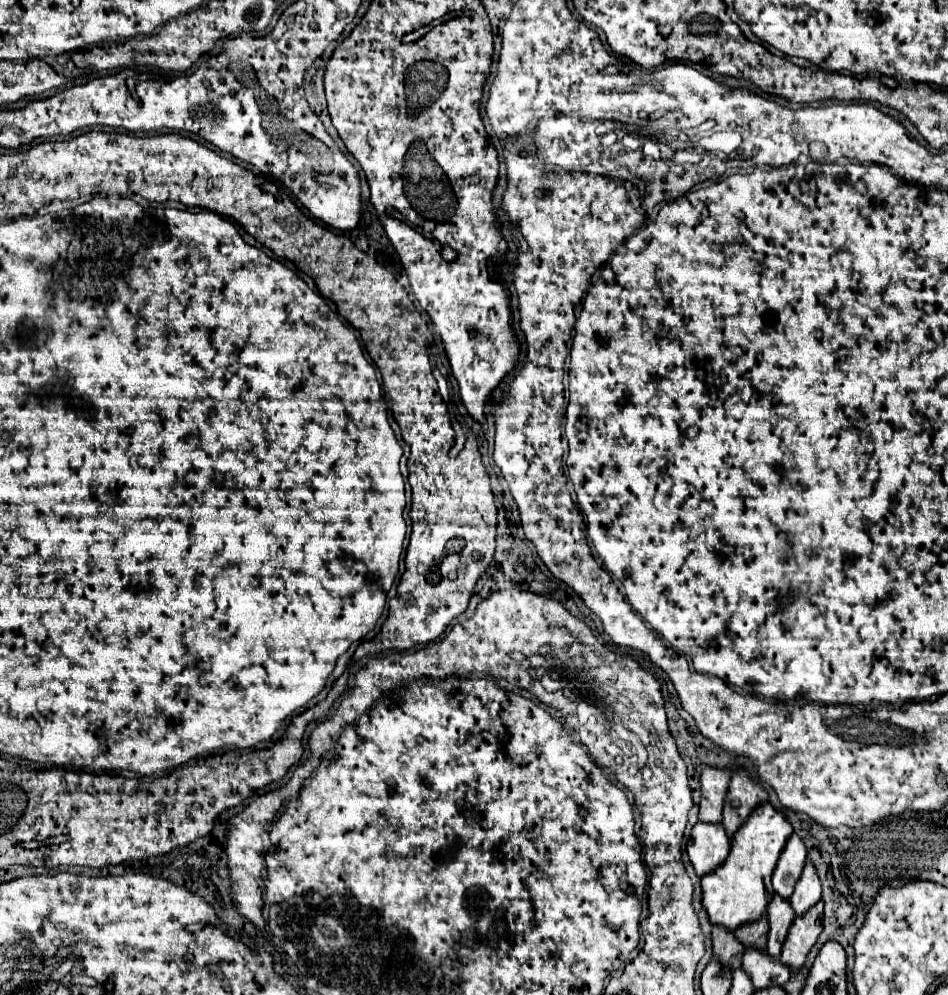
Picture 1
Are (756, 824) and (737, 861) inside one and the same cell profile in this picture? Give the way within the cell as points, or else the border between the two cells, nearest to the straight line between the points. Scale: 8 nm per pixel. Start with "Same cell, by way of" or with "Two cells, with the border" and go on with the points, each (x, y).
Same cell, by way of (747, 842)

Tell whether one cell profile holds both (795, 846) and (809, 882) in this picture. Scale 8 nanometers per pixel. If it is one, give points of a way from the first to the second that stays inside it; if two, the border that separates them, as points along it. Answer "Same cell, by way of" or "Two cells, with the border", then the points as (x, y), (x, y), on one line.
Two cells, with the border (789, 899), (790, 896), (792, 896), (792, 894), (794, 893), (796, 882), (800, 879), (806, 858), (808, 856)

